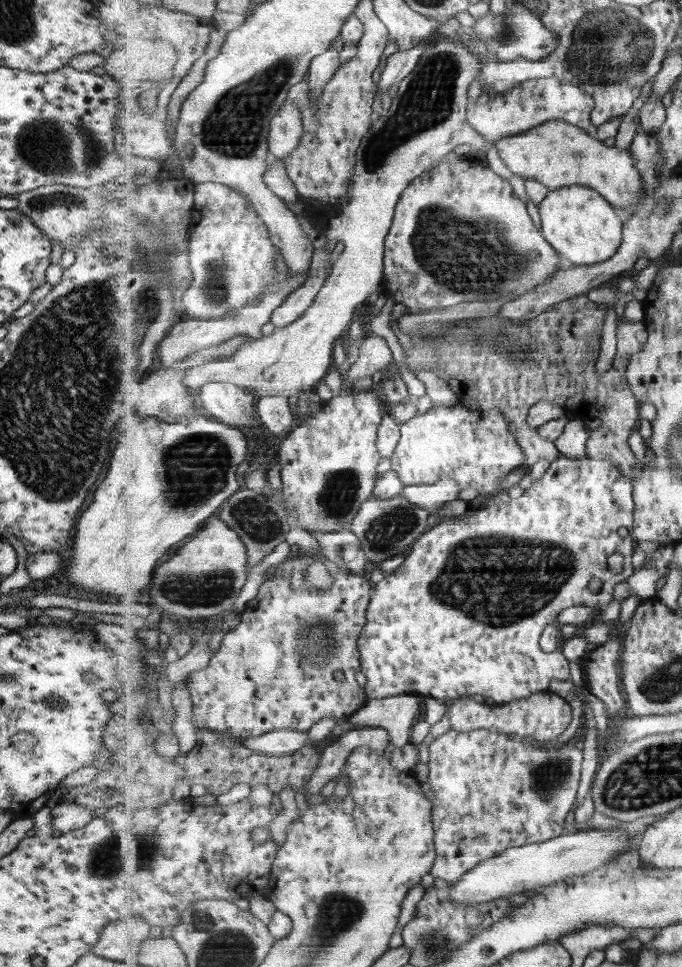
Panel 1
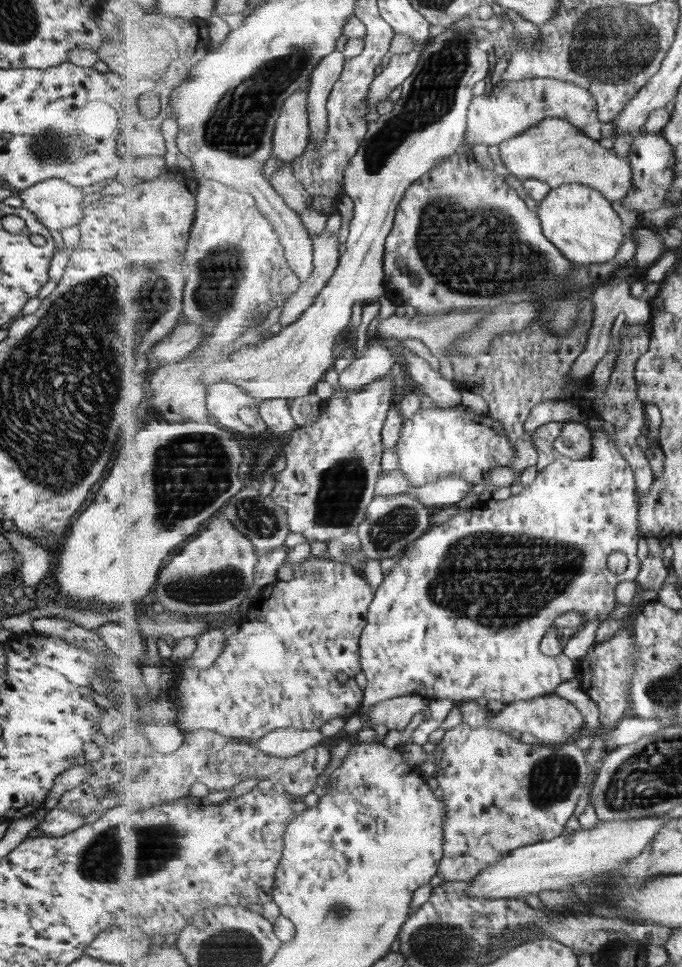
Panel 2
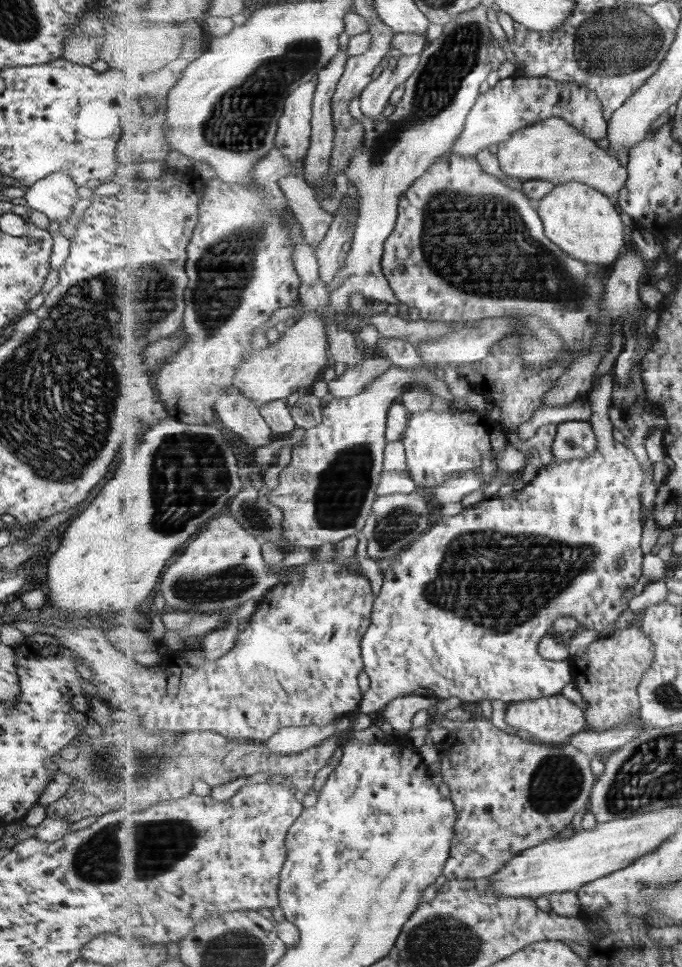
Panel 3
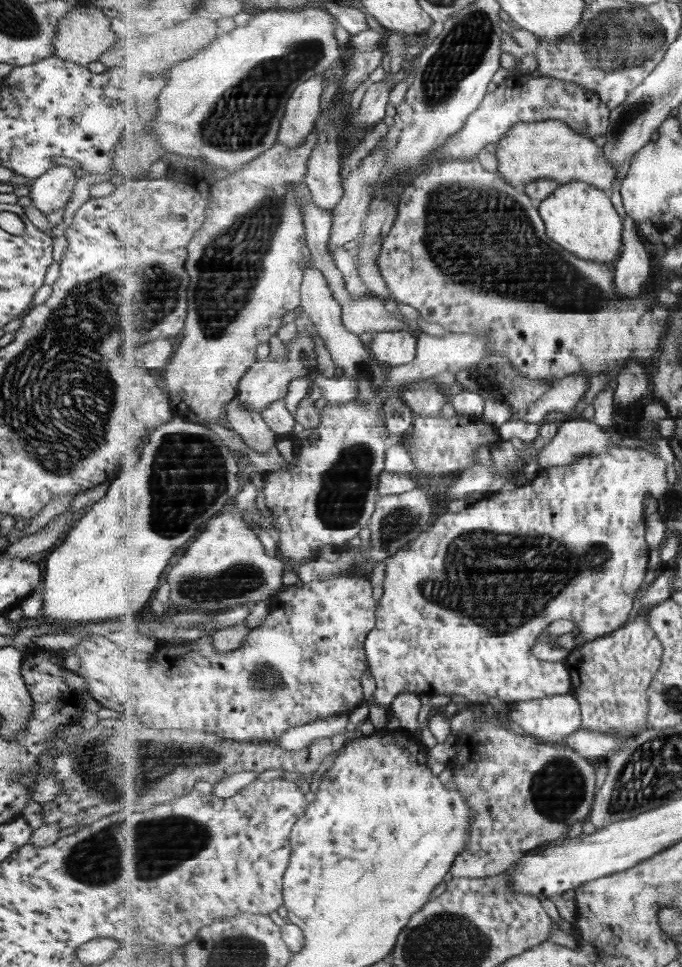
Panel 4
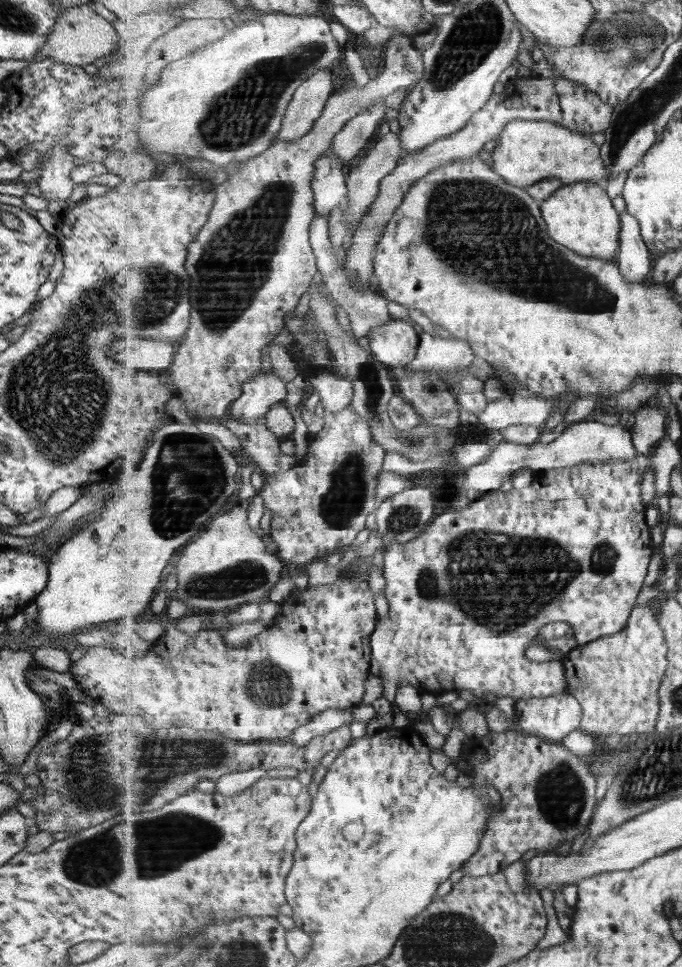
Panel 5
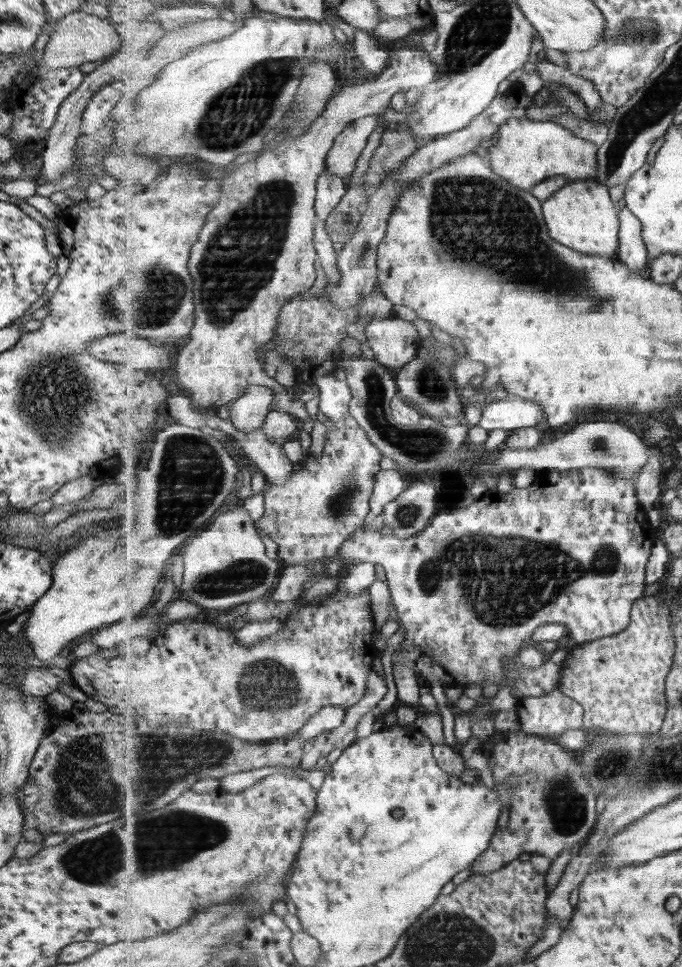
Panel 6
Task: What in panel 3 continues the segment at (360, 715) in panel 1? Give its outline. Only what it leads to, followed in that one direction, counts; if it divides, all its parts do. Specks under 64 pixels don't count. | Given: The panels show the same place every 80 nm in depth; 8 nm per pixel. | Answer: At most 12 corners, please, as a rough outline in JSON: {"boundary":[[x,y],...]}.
{"boundary":[[419,695],[395,698],[380,712],[395,732],[407,733],[419,710],[438,699]]}

